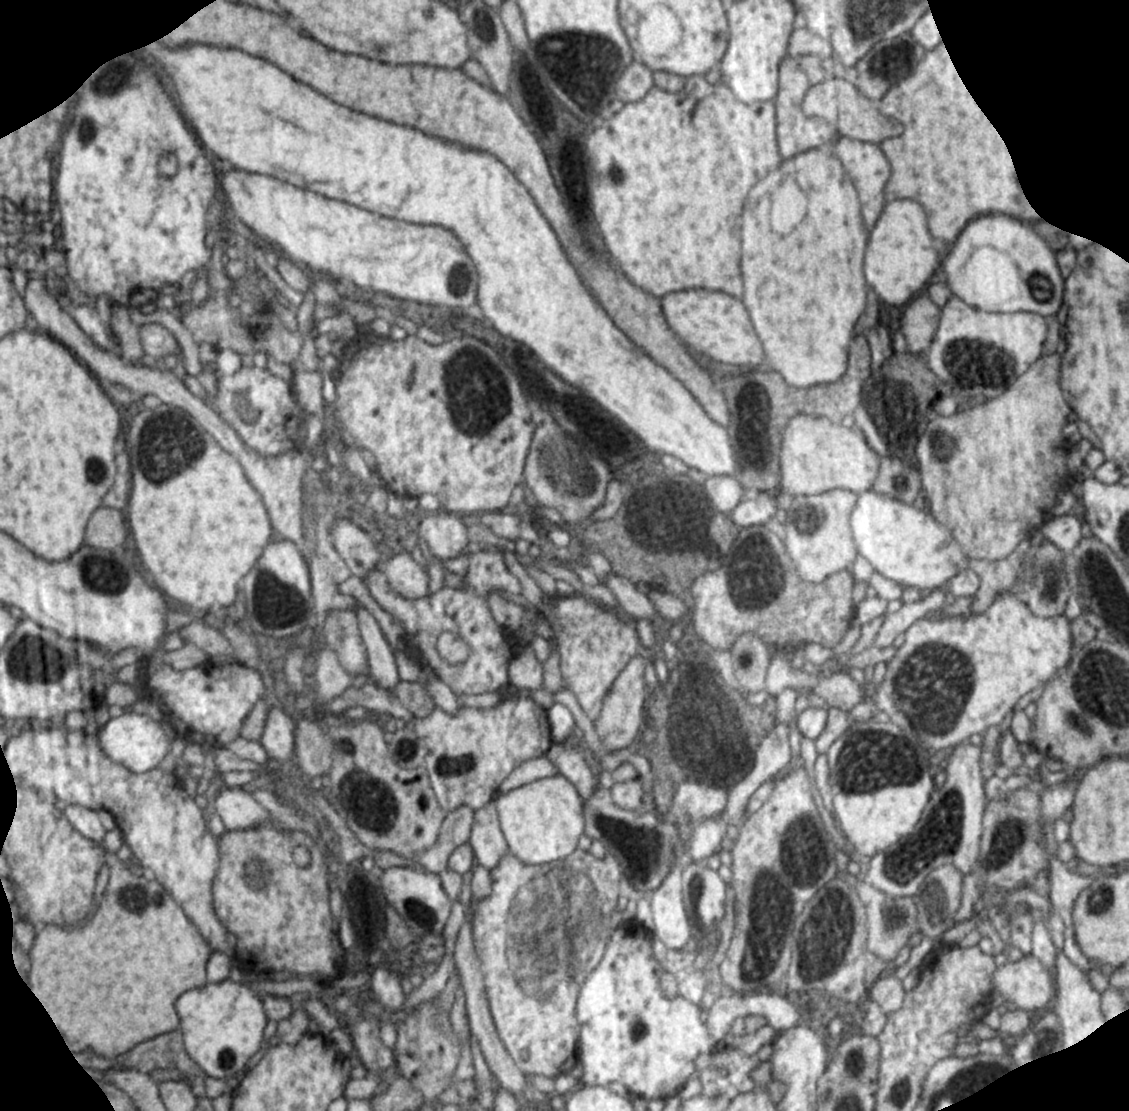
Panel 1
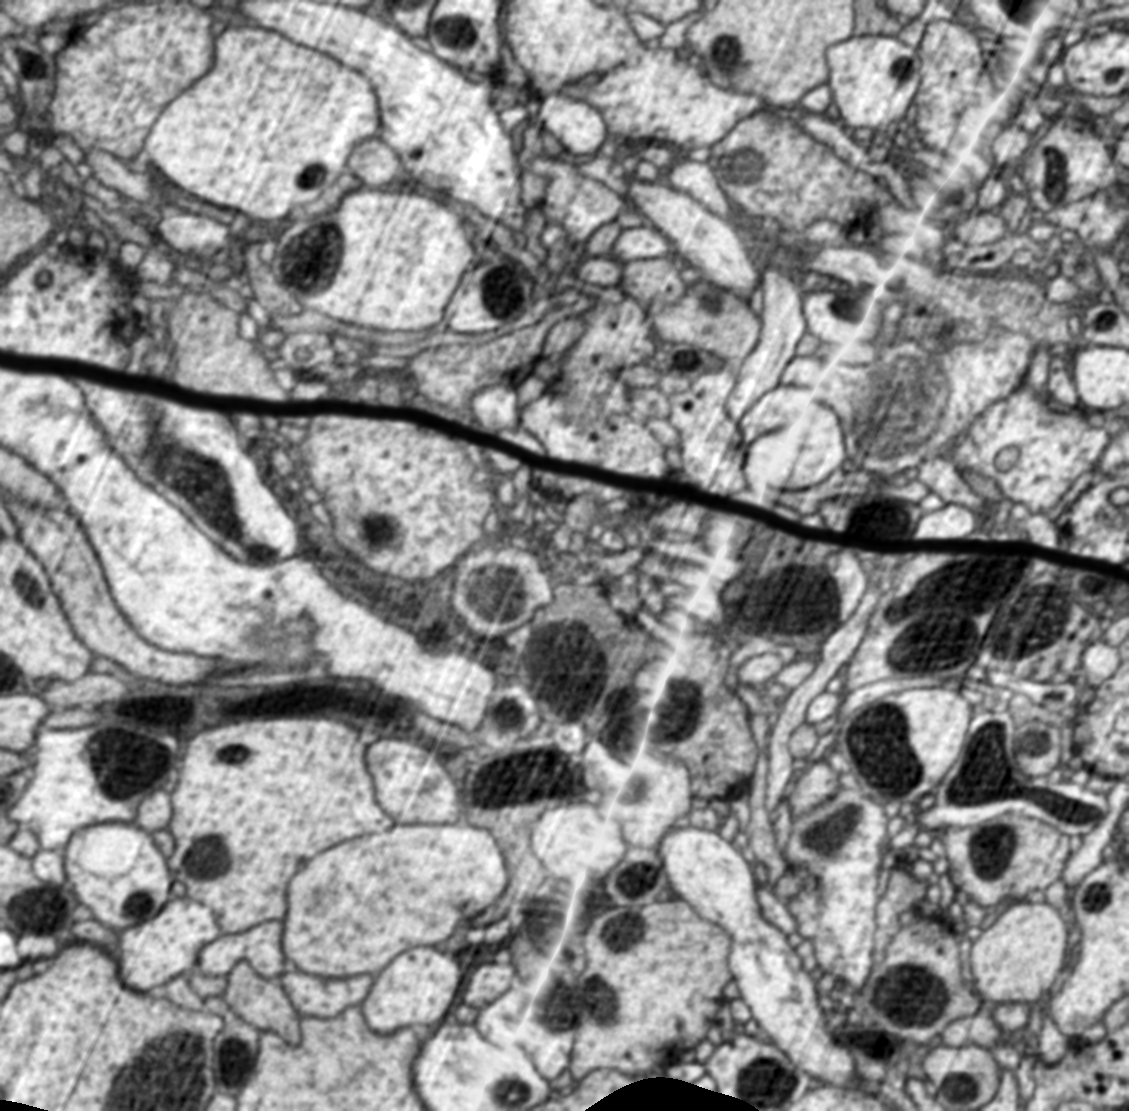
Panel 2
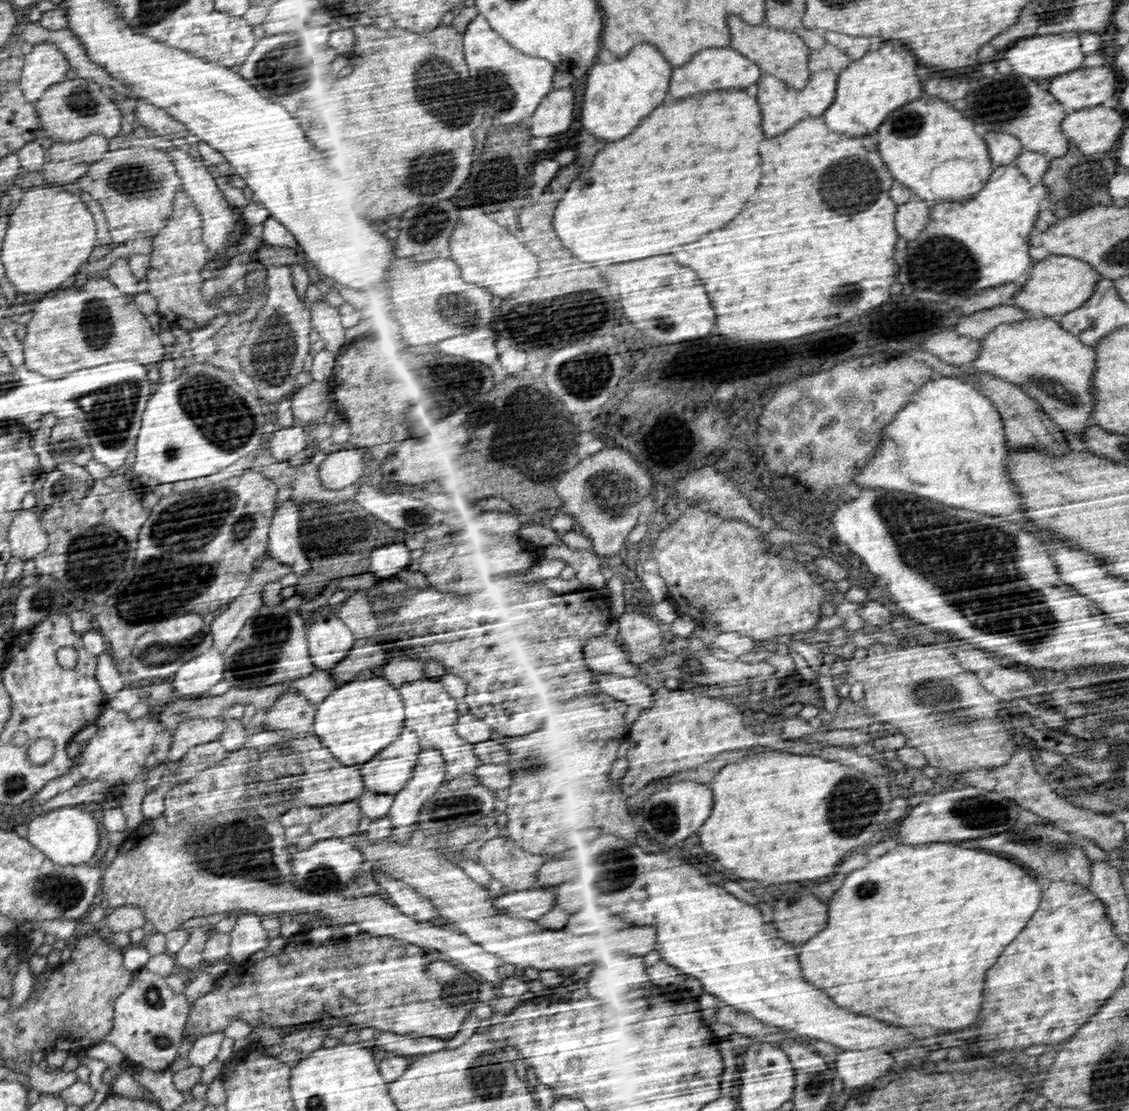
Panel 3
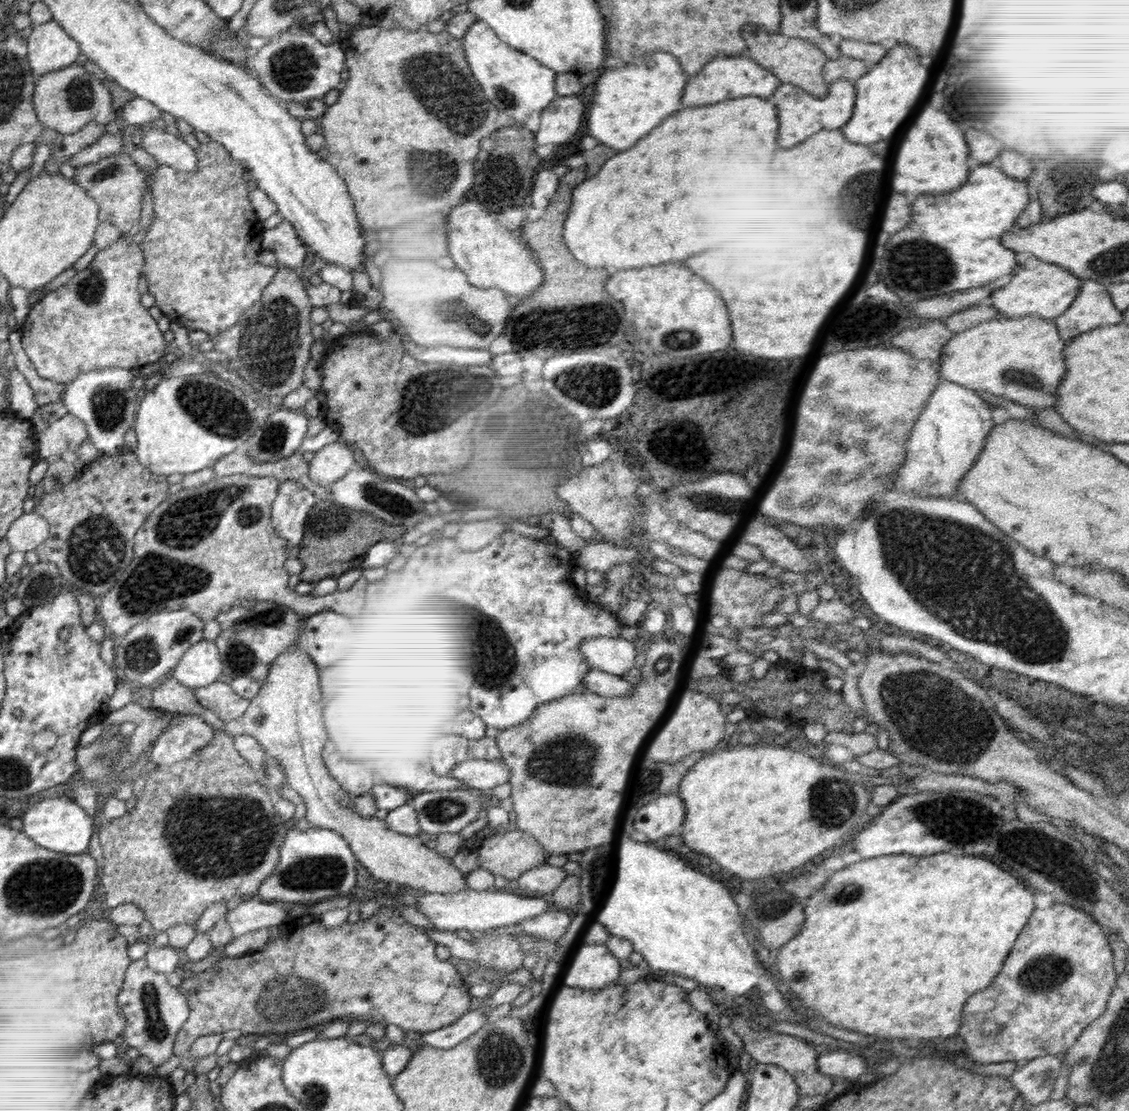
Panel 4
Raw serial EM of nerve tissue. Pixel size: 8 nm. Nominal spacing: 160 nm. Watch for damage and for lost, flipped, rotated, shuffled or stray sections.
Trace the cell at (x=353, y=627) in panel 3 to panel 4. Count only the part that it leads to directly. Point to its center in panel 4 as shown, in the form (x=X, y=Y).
(x=213, y=545)

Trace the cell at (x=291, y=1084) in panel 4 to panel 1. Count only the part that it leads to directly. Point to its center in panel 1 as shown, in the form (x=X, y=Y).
(x=221, y=1024)

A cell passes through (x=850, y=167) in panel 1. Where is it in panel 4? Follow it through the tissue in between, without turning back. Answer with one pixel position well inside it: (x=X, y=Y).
(x=729, y=78)

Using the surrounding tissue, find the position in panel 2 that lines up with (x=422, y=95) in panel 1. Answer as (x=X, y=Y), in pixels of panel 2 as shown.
(x=83, y=597)

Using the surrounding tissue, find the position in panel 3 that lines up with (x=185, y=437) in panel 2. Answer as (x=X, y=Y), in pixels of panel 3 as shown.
(x=955, y=577)

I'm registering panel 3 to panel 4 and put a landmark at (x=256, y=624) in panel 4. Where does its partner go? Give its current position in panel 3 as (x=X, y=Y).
(x=253, y=630)

